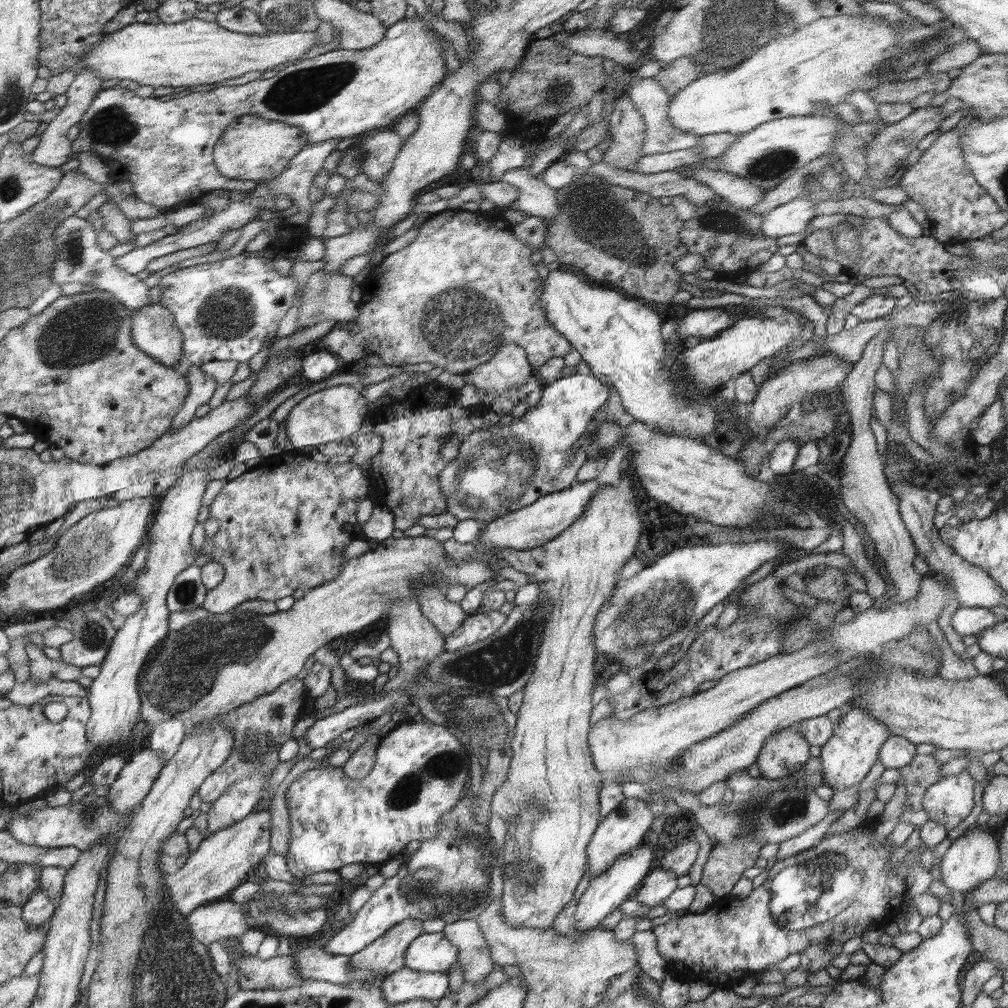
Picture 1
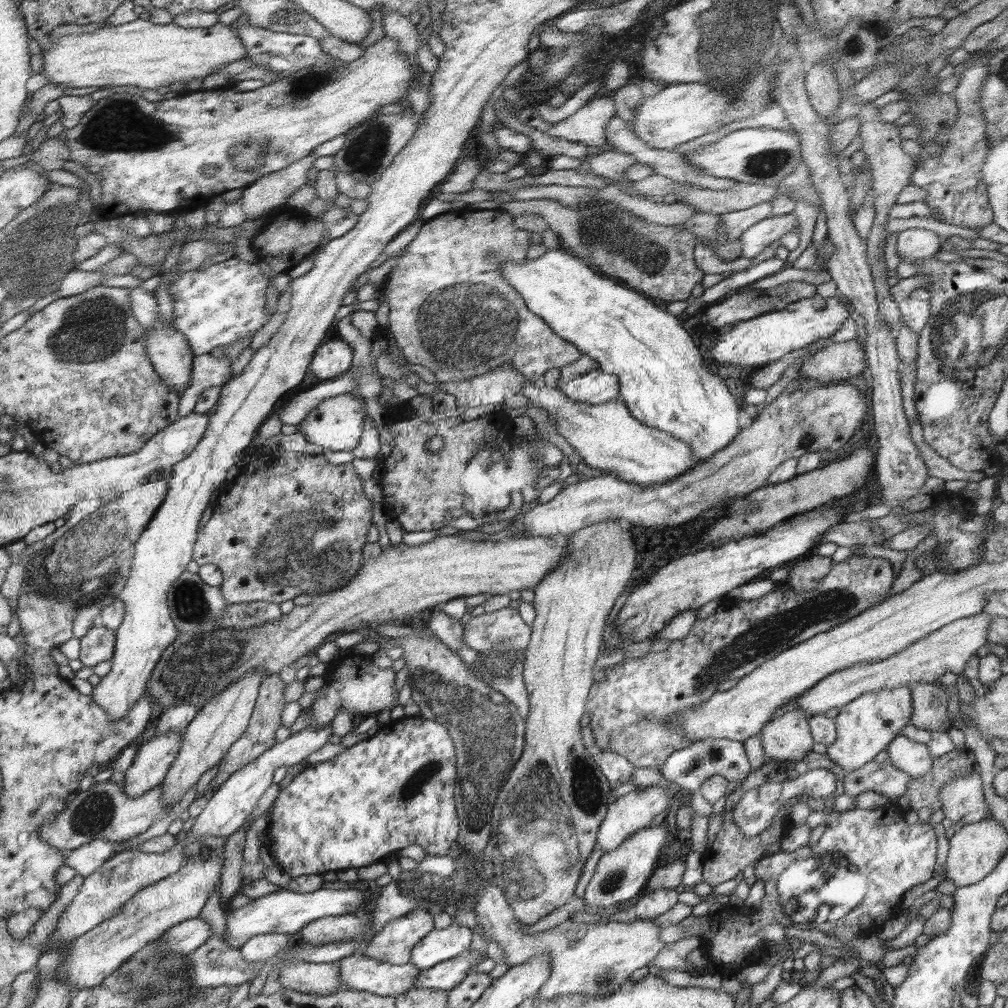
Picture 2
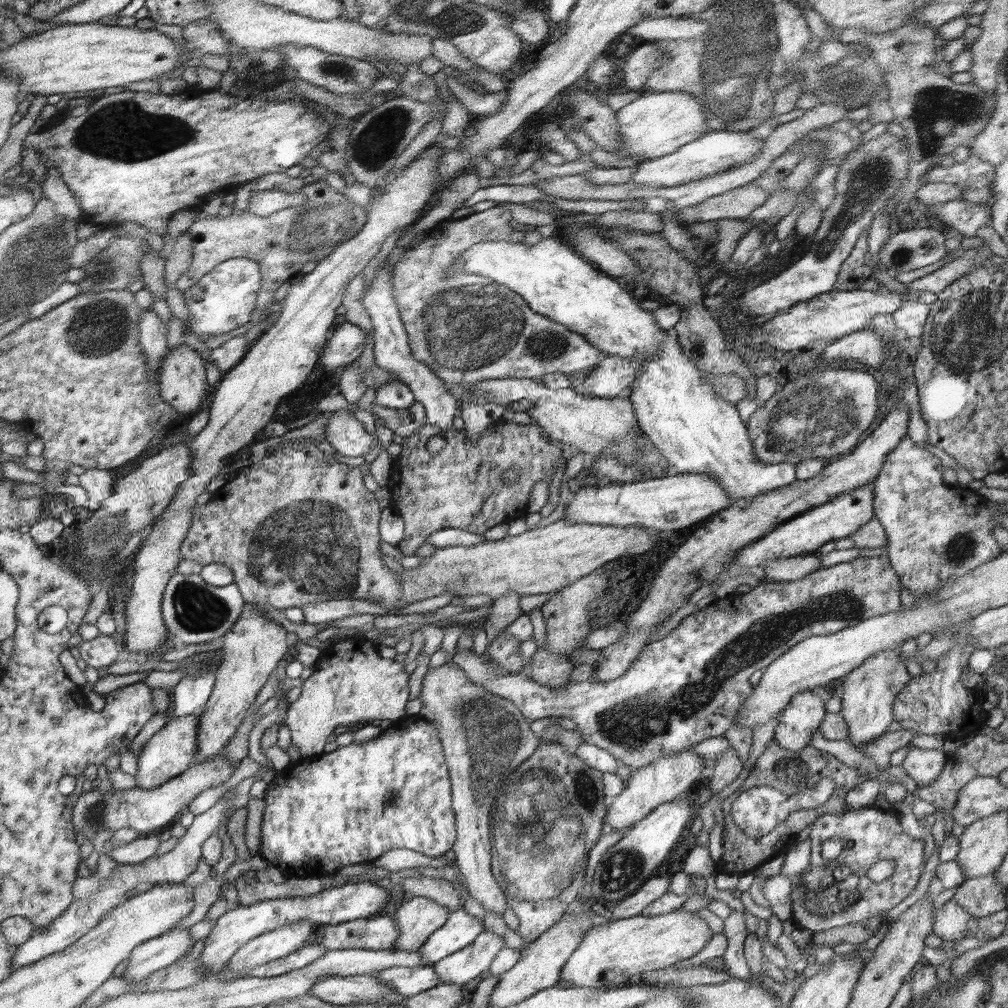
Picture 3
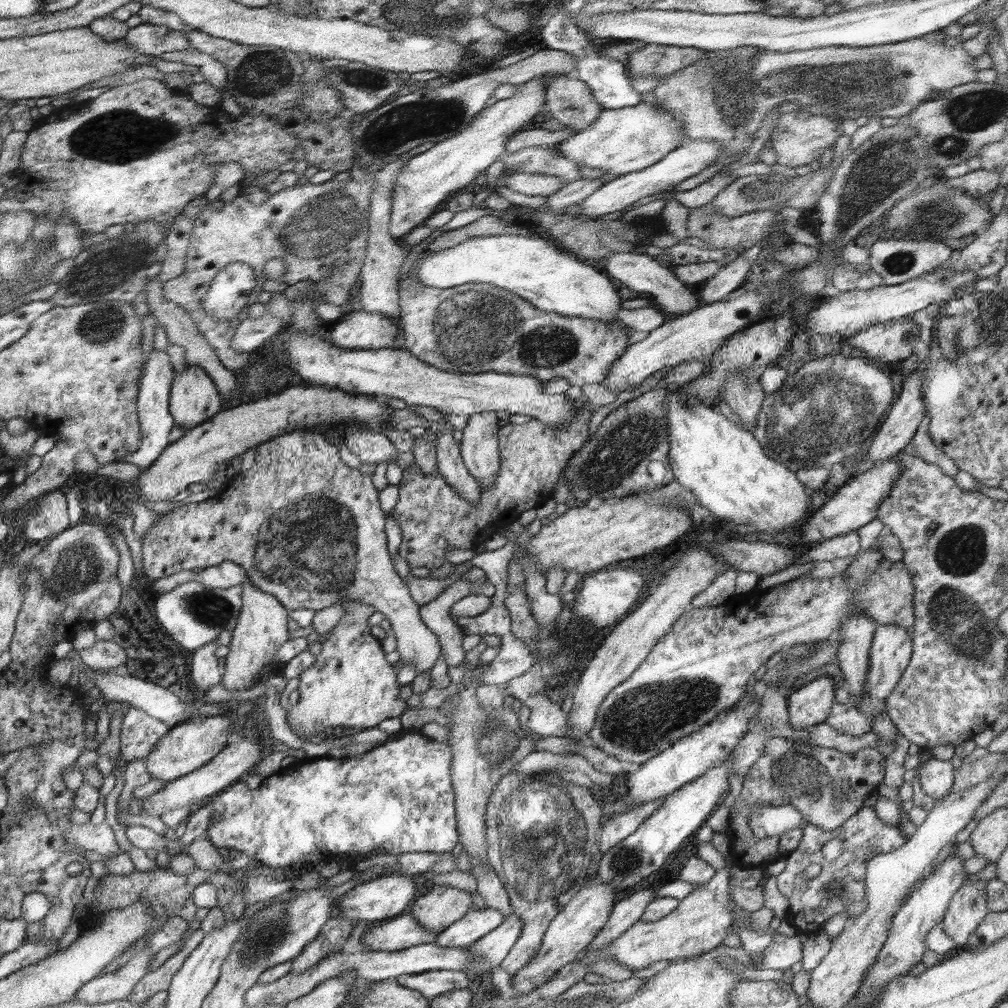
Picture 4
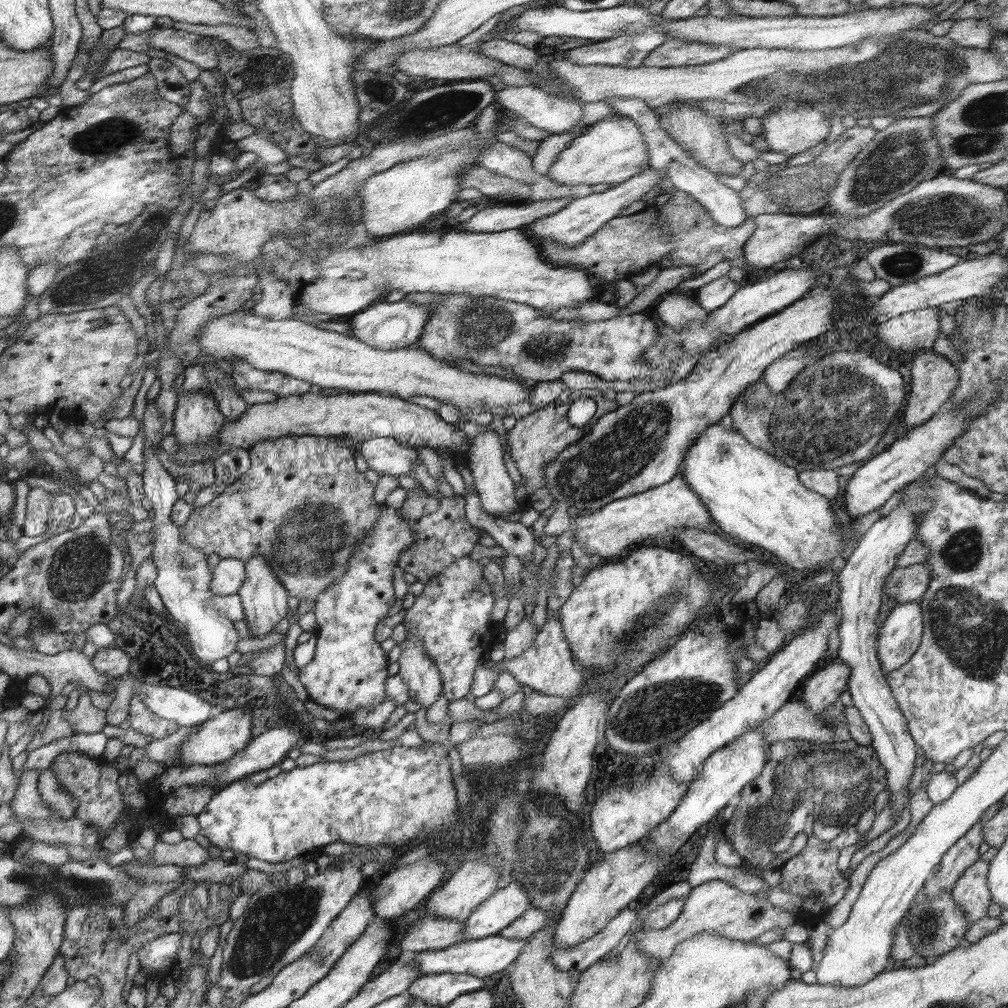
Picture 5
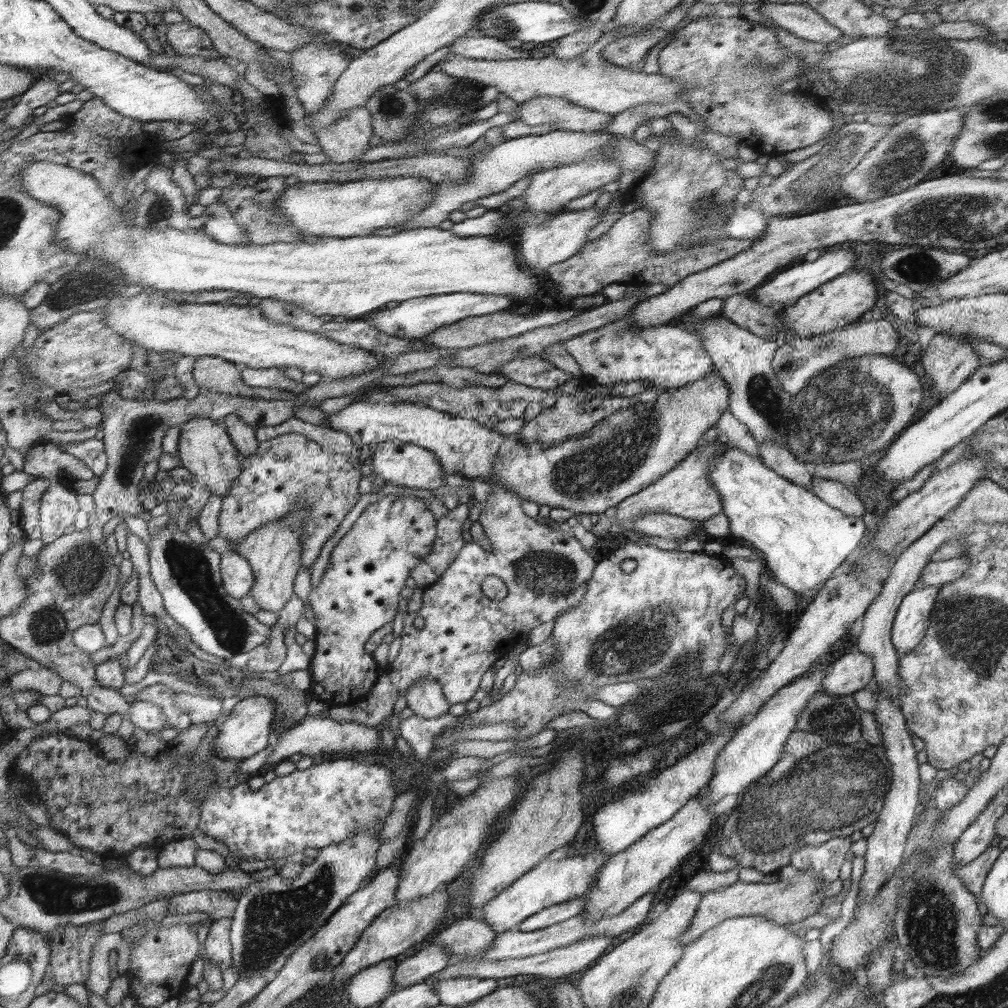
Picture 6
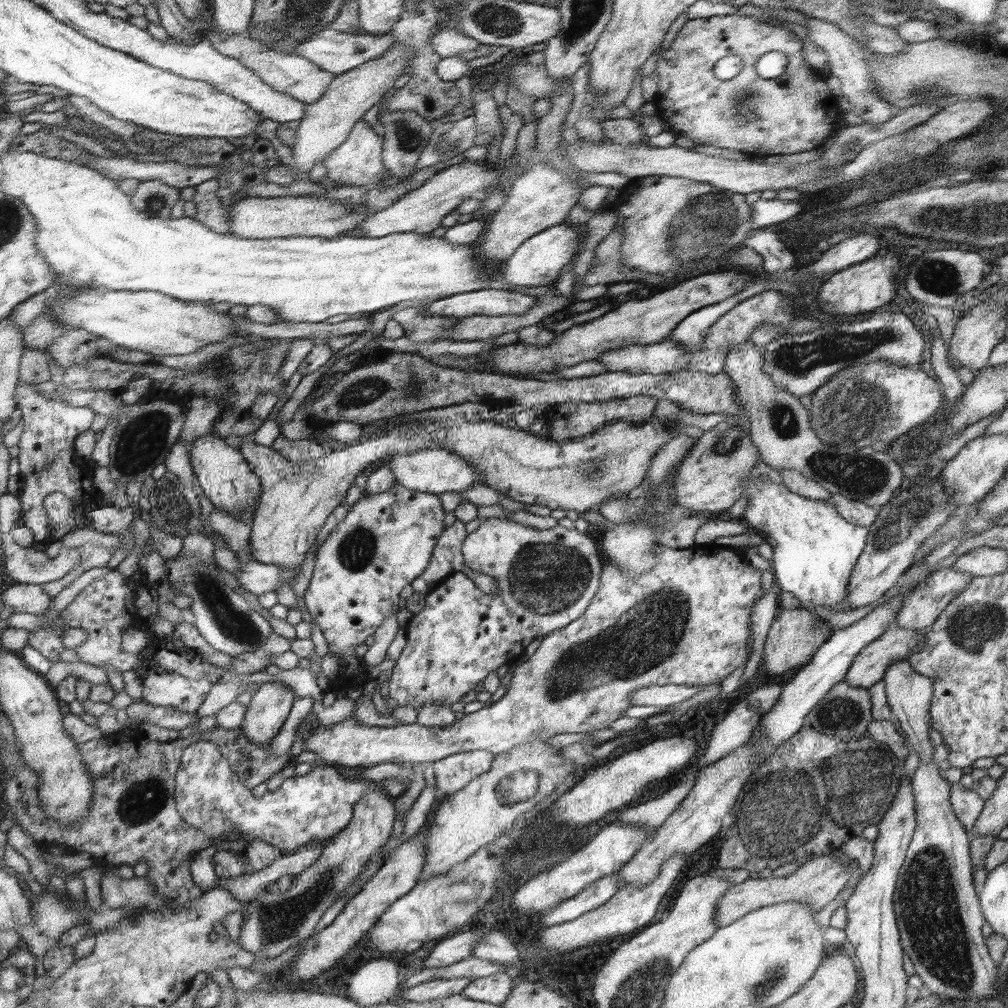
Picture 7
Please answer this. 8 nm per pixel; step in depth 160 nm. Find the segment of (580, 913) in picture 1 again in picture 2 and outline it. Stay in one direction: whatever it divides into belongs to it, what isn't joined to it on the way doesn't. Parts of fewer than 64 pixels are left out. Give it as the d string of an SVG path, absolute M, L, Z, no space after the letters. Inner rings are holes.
M660 814L647 828L639 830L629 836L614 850L605 852L598 861L595 873L585 888L584 902L588 906L606 908L610 904L618 904L618 900L632 900L636 894L640 894L653 876L656 862L658 862L658 850L666 844L666 828L664 828L665 814Z

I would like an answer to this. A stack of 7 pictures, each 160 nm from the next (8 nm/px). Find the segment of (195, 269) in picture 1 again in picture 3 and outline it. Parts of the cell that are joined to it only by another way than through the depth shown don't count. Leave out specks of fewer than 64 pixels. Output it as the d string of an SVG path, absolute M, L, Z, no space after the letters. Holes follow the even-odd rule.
M235 258L215 266L206 277L183 292L189 310L184 331L187 327L191 334L204 341L209 336L244 326L252 318L252 312L256 308L256 294L260 290L260 284L262 274L254 259Z

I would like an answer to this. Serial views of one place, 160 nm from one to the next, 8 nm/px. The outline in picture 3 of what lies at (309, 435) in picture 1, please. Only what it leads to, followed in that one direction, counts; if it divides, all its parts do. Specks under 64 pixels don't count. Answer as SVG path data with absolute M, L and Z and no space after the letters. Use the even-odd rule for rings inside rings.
M339 409L328 418L324 435L340 455L346 457L364 457L376 444L378 438L368 434L362 422L348 409Z

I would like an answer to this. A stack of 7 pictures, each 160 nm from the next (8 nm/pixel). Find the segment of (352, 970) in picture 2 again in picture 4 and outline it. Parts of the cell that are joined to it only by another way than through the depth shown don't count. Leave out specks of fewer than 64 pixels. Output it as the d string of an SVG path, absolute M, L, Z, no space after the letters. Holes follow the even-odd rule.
M438 970L413 975L401 974L396 982L408 989L419 991L428 1000L434 1000L450 990L468 989L470 979L464 971Z

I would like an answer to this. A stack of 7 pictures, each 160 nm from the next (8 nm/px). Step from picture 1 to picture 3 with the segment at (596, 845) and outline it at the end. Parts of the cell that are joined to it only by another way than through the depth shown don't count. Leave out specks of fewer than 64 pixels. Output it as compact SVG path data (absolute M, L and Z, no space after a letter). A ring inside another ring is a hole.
M689 748L683 752L663 756L644 768L634 769L624 790L608 806L608 824L612 826L613 831L618 832L623 828L630 828L637 821L642 821L661 804L672 802L674 798L678 799L684 790L688 790L700 778L704 768L706 764L703 758Z

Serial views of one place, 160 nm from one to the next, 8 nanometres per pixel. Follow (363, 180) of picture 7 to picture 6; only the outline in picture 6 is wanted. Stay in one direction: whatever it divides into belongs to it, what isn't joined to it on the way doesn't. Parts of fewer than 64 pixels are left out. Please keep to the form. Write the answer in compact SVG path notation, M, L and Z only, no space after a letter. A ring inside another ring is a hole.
M365 106L352 108L346 112L346 118L336 119L331 125L318 129L315 135L330 163L354 162L362 164L358 157L369 148L368 142L374 135L371 122L372 114Z

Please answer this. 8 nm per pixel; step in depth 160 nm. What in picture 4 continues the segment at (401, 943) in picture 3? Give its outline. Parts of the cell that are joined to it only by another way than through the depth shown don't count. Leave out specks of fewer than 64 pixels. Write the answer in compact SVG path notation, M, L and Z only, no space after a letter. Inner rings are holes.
M434 885L426 894L421 894L410 908L410 915L418 921L422 929L430 933L440 933L450 926L455 925L464 918L472 906L472 895L462 889L456 889L450 885Z

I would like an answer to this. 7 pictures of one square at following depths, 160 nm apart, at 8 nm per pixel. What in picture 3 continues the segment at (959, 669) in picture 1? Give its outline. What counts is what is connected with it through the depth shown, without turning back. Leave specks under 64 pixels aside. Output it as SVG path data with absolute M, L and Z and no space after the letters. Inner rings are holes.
M910 730L888 731L880 738L863 746L856 746L862 752L865 752L870 758L873 758L877 765L883 769L890 765L890 755L898 748L904 748L910 743L912 738L916 738L917 732Z

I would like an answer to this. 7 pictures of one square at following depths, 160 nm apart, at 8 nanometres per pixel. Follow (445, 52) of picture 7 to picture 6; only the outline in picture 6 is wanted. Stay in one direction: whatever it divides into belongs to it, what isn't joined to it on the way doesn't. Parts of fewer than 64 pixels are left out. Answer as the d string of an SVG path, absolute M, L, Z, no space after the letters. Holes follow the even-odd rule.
M488 36L462 37L447 48L451 54L485 61L527 59L530 56L520 48L510 48L506 42Z

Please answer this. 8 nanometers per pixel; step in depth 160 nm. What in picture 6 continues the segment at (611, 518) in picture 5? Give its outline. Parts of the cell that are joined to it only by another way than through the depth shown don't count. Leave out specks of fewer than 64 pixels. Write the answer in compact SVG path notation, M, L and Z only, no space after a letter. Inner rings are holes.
M722 436L716 440L713 442L703 441L666 477L620 502L620 505L615 507L616 520L613 524L614 529L610 529L609 537L620 535L624 530L631 529L632 523L640 515L646 515L646 513L666 513L702 523L722 512L723 500L720 499L720 495L716 493L716 489L710 483L710 472L712 472L712 466L716 464L716 458L720 454L724 454L729 446Z

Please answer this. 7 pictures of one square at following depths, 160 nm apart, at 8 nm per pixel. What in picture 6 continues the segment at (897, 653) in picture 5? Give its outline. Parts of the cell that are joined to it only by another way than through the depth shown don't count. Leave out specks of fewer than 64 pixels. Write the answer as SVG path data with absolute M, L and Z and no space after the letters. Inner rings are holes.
M938 587L917 588L903 598L896 611L891 641L900 655L908 655L922 642L929 625Z

